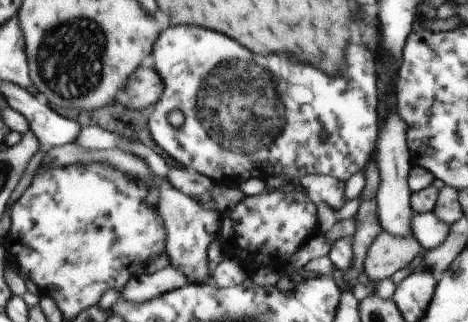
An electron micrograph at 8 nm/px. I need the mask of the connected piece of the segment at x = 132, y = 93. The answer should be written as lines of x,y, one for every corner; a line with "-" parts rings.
138,68
125,86
127,99
124,105
138,112
147,105
153,105
161,95
162,81
153,68

